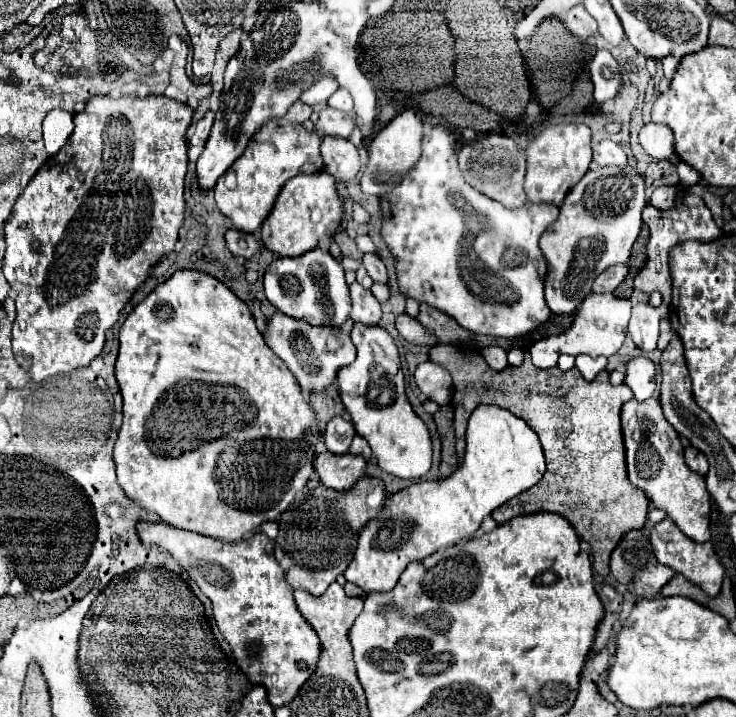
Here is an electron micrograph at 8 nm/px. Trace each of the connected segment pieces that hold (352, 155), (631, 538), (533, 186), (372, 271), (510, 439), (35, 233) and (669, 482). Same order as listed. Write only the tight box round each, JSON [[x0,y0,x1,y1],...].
[[321,137,361,181],[611,531,675,599],[525,123,591,205],[363,253,387,283],[345,405,545,593],[3,95,193,381],[623,399,711,541]]

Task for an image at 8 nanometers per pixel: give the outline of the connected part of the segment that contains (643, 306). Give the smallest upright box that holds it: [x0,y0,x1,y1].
[629,303,667,353]

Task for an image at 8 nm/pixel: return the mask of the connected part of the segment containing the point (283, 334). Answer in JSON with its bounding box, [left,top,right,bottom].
[263,311,355,395]

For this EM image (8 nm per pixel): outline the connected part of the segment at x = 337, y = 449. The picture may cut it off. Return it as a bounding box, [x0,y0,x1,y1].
[323,417,355,455]

